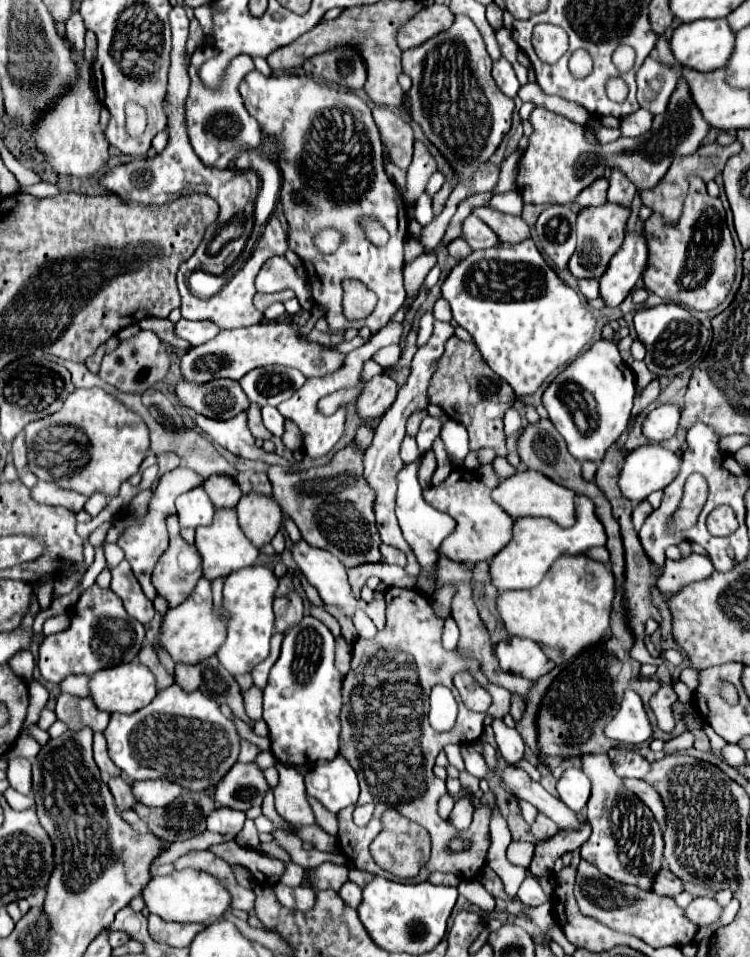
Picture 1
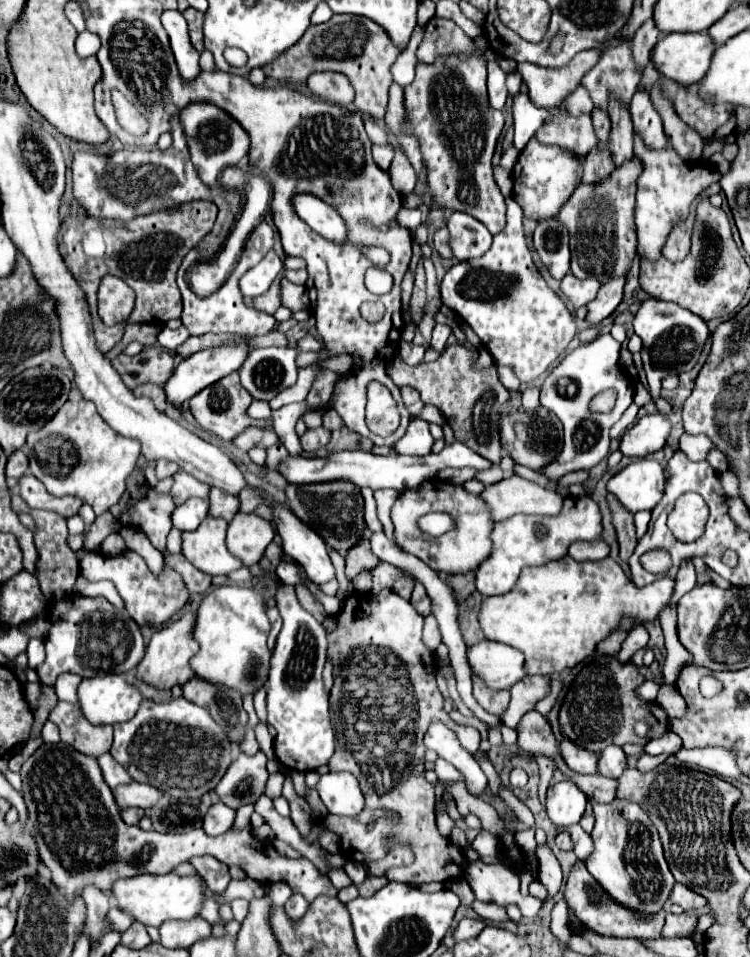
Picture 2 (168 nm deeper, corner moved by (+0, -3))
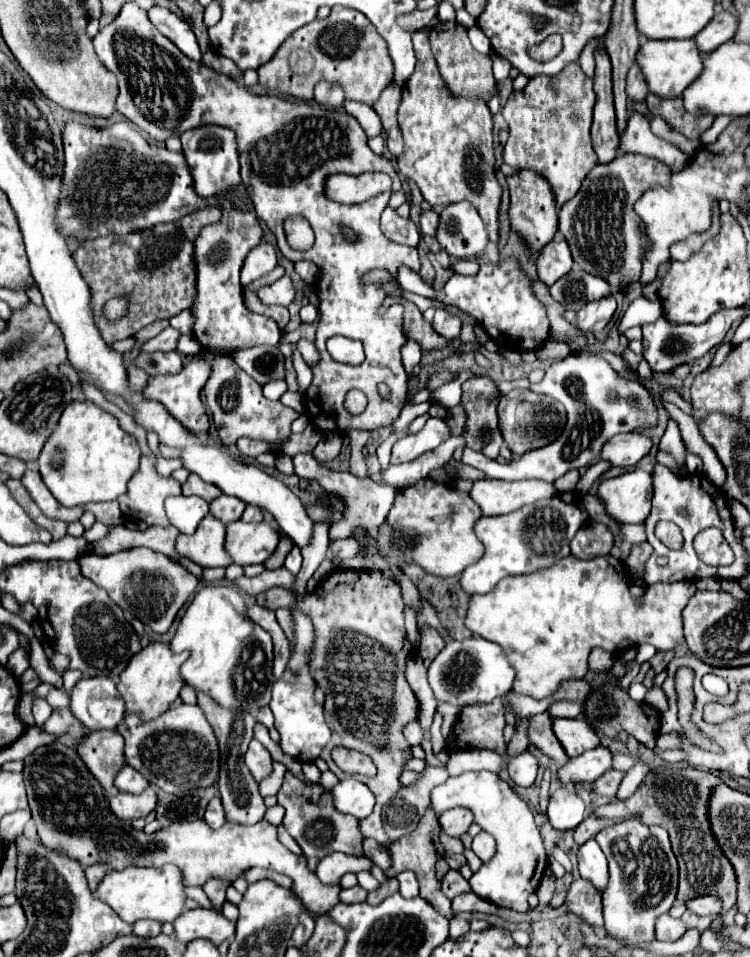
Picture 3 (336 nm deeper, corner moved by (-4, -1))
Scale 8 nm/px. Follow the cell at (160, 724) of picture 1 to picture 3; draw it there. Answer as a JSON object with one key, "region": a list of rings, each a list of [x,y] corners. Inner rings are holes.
{"region":[[[179,705],[175,709],[165,711],[161,717],[155,717],[151,721],[143,721],[141,715],[133,713],[125,717],[125,721],[117,727],[117,731],[125,739],[125,763],[137,769],[151,785],[157,785],[165,793],[179,793],[187,789],[199,789],[199,787],[211,787],[217,781],[219,775],[219,763],[221,753],[219,745],[215,741],[215,733],[209,725],[209,721],[203,717],[203,711],[199,705]]]}

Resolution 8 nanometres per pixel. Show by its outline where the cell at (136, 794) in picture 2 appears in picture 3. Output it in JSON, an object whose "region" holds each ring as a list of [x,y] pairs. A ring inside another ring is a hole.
{"region":[[[147,787],[139,795],[119,791],[109,799],[111,811],[121,819],[137,819],[149,815],[157,807],[157,793],[153,787]]]}

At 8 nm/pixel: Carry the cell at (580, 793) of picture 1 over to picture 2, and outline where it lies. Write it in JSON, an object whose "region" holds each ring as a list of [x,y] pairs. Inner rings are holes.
{"region":[[[569,779],[549,787],[547,791],[547,817],[559,829],[579,823],[579,819],[585,813],[585,805],[587,797]]]}

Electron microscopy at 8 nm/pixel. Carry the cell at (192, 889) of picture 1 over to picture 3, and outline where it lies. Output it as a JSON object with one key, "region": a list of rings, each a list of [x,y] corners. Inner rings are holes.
{"region":[[[163,865],[155,869],[127,867],[123,871],[109,871],[97,887],[97,899],[107,903],[123,921],[135,923],[141,919],[153,919],[159,923],[173,923],[181,913],[185,913],[185,883],[183,875],[175,865]]]}

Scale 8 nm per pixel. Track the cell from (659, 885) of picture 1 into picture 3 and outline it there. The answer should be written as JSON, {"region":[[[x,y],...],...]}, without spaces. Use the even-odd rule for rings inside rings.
{"region":[[[705,895],[705,897],[695,897],[695,899],[689,899],[687,903],[687,909],[697,913],[697,915],[717,915],[721,911],[721,903],[719,903],[719,897],[711,897],[711,895]]]}

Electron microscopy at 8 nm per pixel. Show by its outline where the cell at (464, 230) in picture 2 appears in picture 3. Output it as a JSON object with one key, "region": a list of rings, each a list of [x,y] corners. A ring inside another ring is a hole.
{"region":[[[453,203],[441,211],[437,243],[451,257],[475,257],[485,249],[487,241],[487,227],[483,227],[481,217],[471,203]]]}

